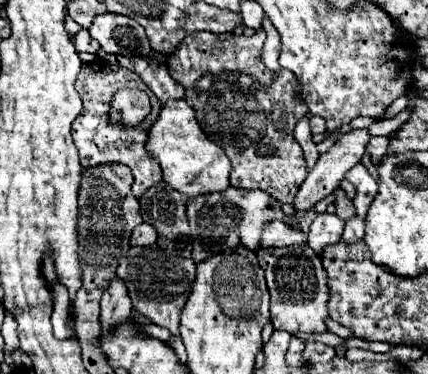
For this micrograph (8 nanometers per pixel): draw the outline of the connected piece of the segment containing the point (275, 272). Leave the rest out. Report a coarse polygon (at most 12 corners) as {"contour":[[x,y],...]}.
{"contour":[[261,248],[271,324],[327,332],[329,286],[319,256]]}

